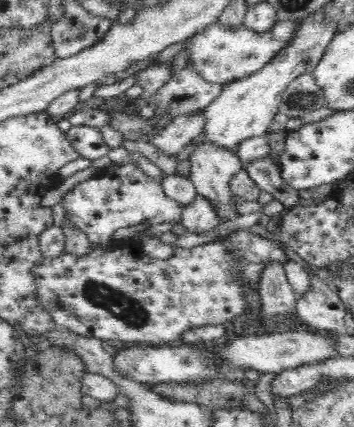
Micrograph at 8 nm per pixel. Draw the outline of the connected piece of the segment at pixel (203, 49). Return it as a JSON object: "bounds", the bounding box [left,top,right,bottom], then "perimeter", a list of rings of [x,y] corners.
{"bounds":[186,18,304,84],"perimeter":[[[287,18],[277,20],[271,30],[257,33],[247,29],[244,25],[236,30],[225,29],[219,22],[211,24],[205,31],[189,38],[186,44],[191,53],[188,64],[195,65],[208,80],[228,84],[240,78],[250,77],[283,52],[285,48],[295,44],[300,29],[304,26],[304,18]]]}

